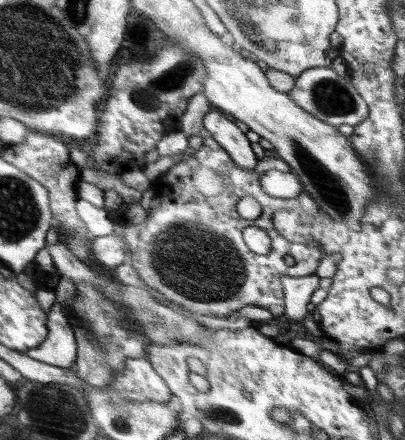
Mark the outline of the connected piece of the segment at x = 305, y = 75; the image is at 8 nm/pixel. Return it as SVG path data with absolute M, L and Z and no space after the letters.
M329 66L312 67L300 73L295 78L295 87L287 96L307 113L336 128L345 123L352 126L360 124L369 113L367 103L353 88L351 80L339 76Z

